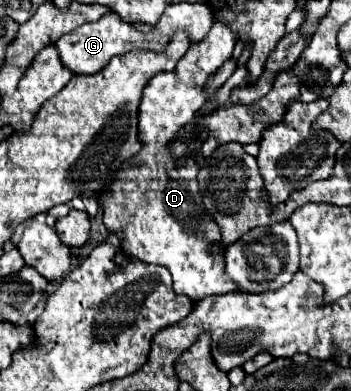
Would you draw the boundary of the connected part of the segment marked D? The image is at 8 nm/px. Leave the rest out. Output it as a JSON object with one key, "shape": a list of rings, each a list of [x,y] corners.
{"shape":[[[214,21],[208,37],[196,45],[190,45],[188,53],[178,61],[174,71],[158,73],[152,77],[152,81],[144,87],[138,113],[142,149],[120,169],[120,173],[116,173],[116,177],[112,177],[112,181],[98,195],[106,229],[110,233],[118,233],[120,229],[122,233],[122,251],[132,253],[144,263],[170,269],[174,293],[186,295],[194,303],[208,295],[224,295],[240,289],[224,273],[220,227],[204,209],[200,189],[196,185],[200,165],[196,161],[178,165],[168,145],[206,103],[204,85],[208,77],[212,77],[224,65],[224,61],[232,57],[234,45],[236,33],[232,33],[224,21]]]}

